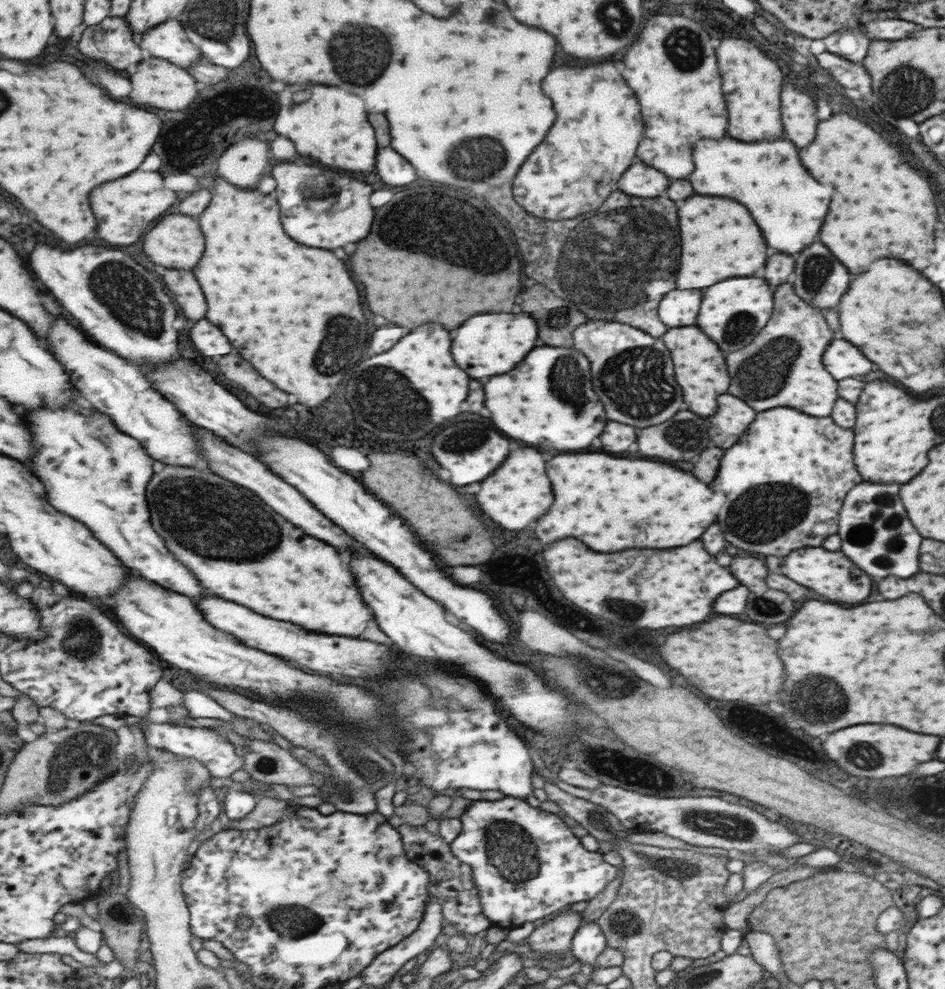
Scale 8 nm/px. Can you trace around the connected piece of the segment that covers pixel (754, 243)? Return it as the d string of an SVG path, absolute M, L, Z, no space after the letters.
M691 196L679 206L681 258L679 258L679 290L707 288L733 276L751 276L765 264L765 242L749 212L729 198Z

